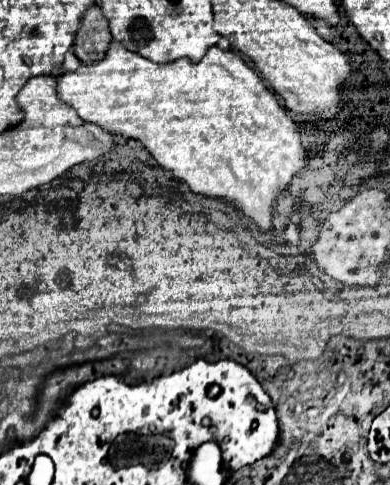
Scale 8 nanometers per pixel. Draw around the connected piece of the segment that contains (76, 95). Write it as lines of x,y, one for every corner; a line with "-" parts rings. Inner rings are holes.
113,40
99,62
79,64
77,70
55,76
55,82
57,96
75,108
85,122
131,140
139,140
157,164
187,182
193,192
229,200
235,208
243,210
245,216
253,218
255,224
273,240
283,242
283,238
269,232
271,206
277,192
281,192
291,182
291,176
305,166
305,148
301,146
295,122
239,54
213,46
197,64
191,64
191,60
185,58
175,60
173,64
153,64

